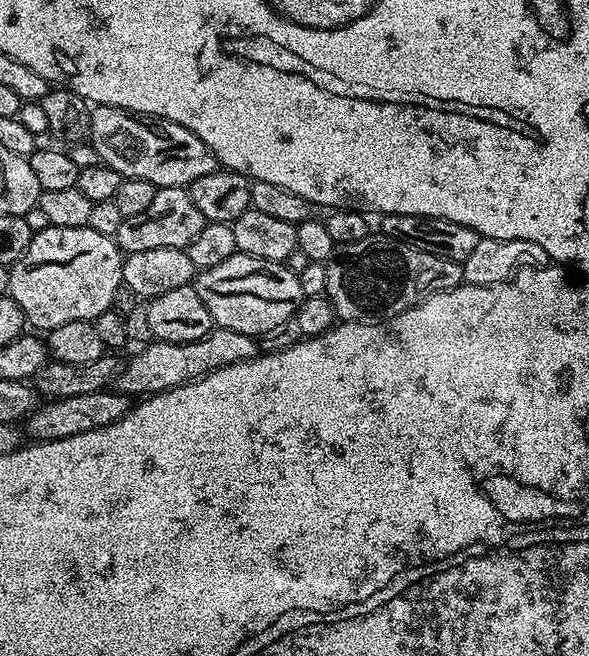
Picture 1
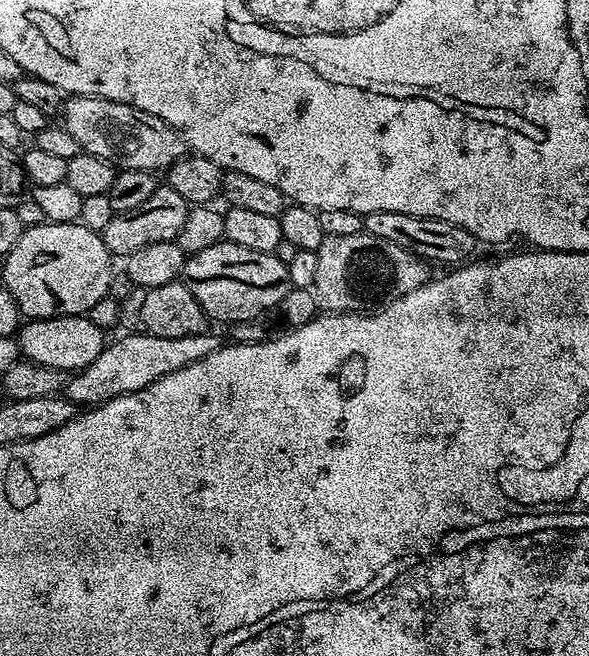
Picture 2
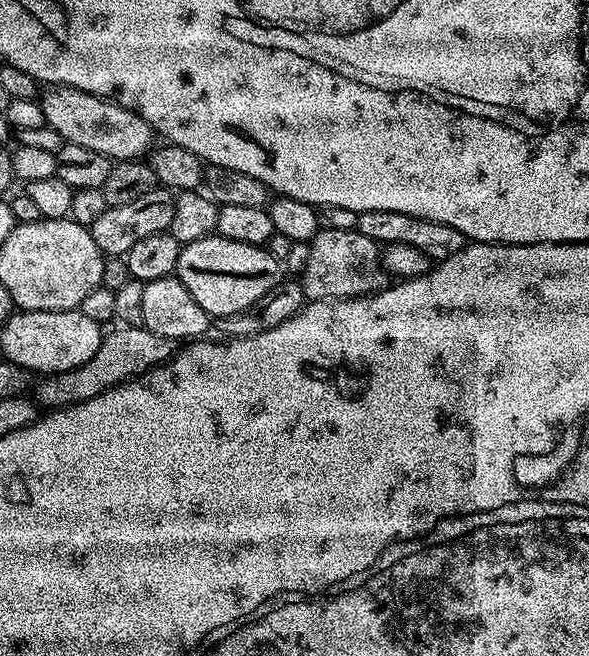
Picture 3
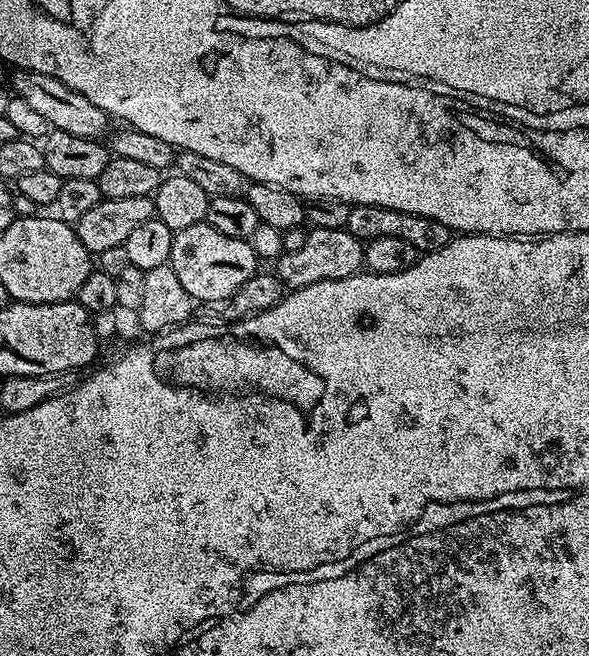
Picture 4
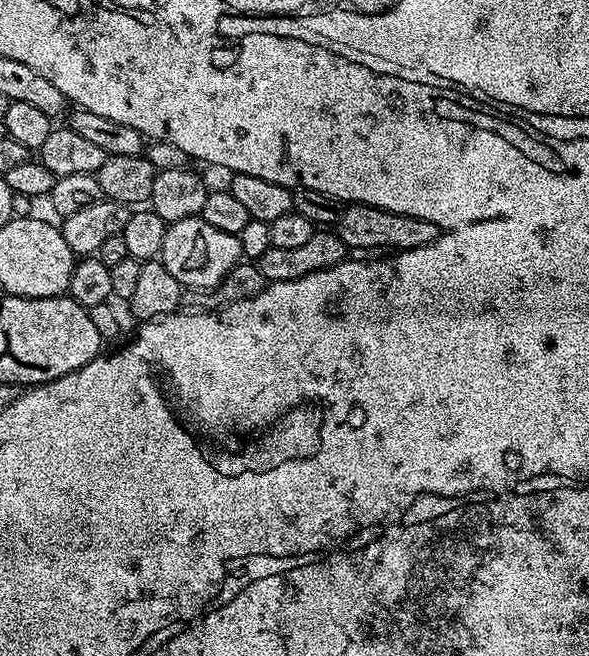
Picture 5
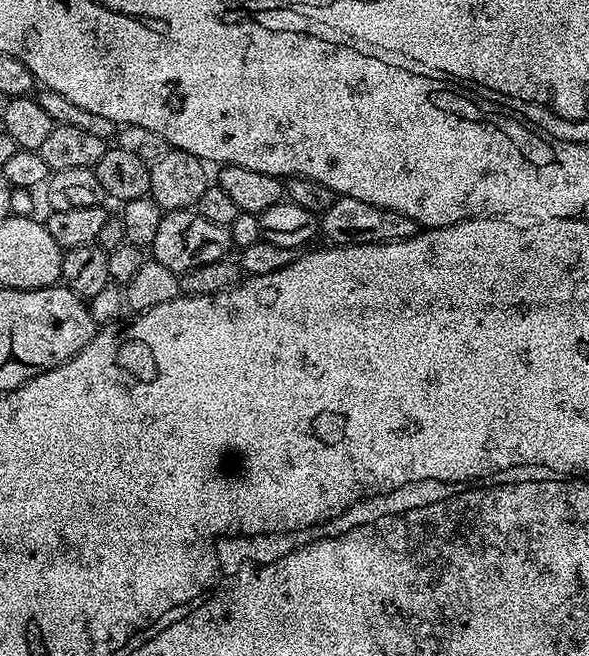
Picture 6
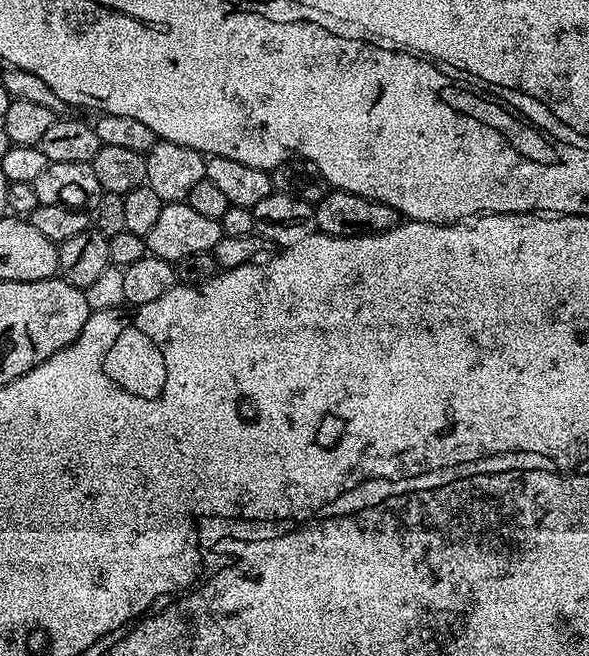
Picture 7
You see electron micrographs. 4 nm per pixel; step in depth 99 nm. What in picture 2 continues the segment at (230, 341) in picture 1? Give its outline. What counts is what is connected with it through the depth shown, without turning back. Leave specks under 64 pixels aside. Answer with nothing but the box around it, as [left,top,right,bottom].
[63,330,218,406]

